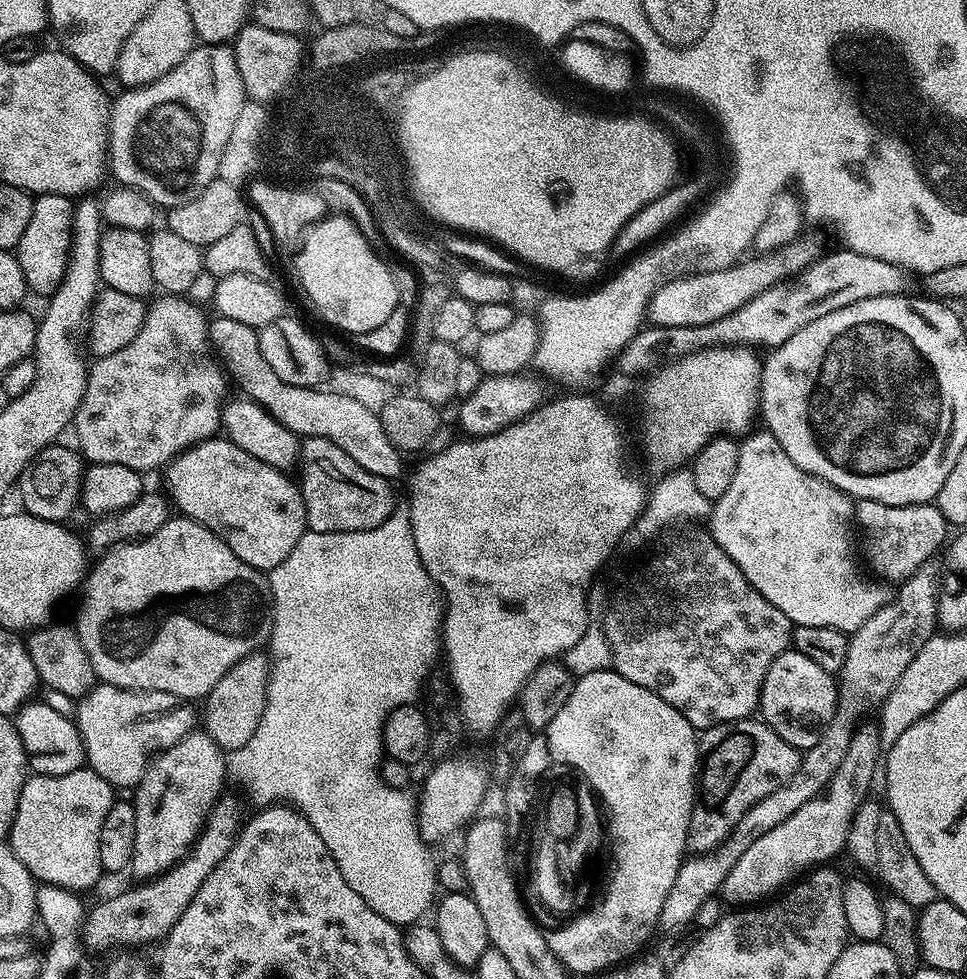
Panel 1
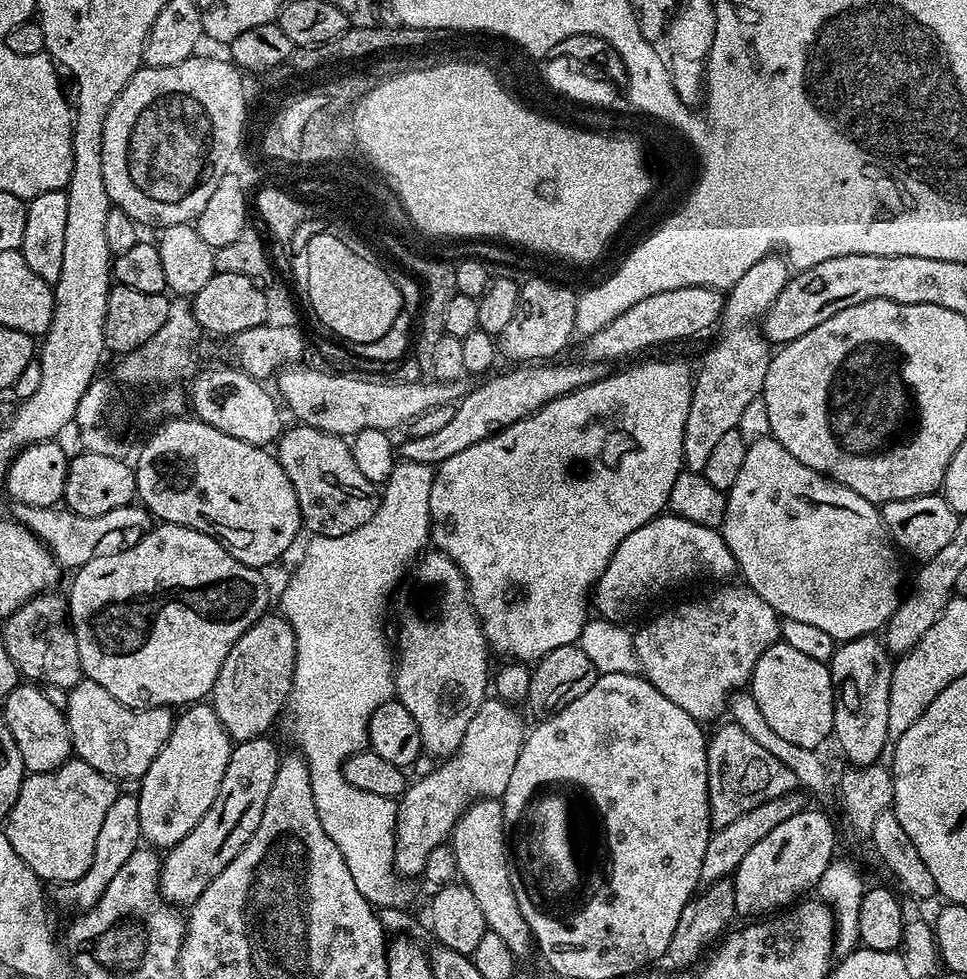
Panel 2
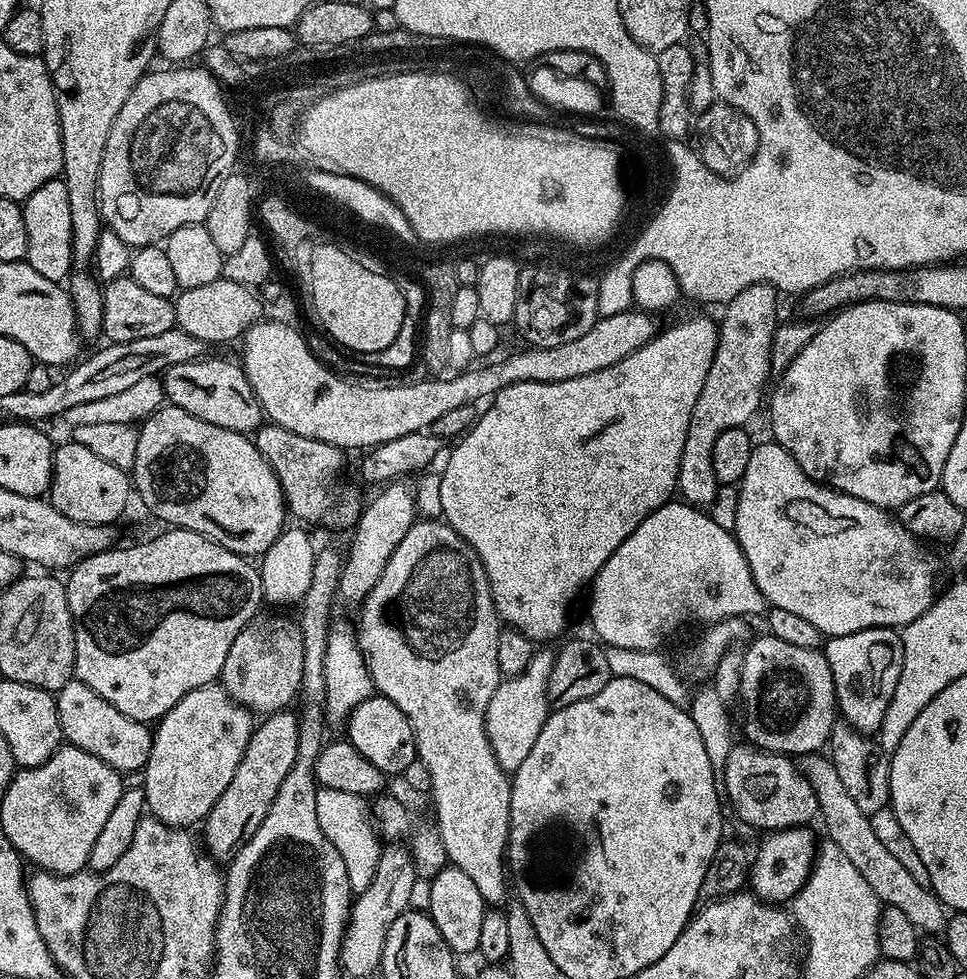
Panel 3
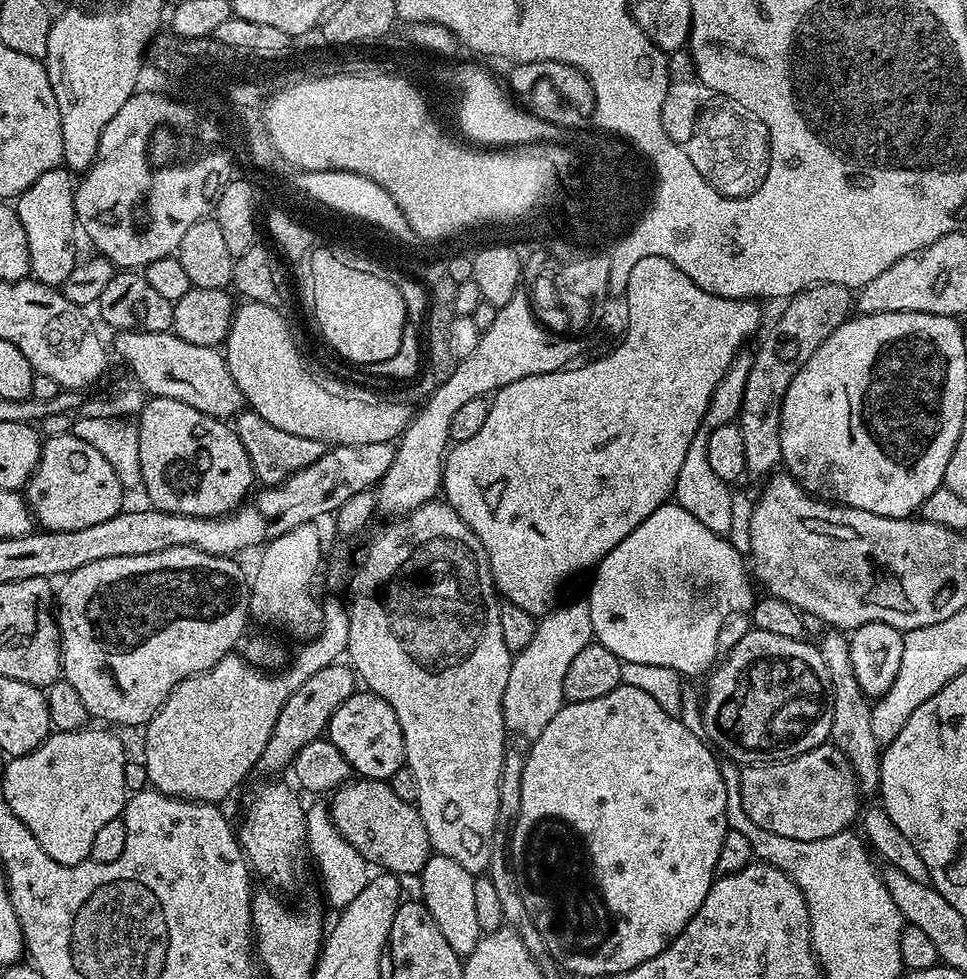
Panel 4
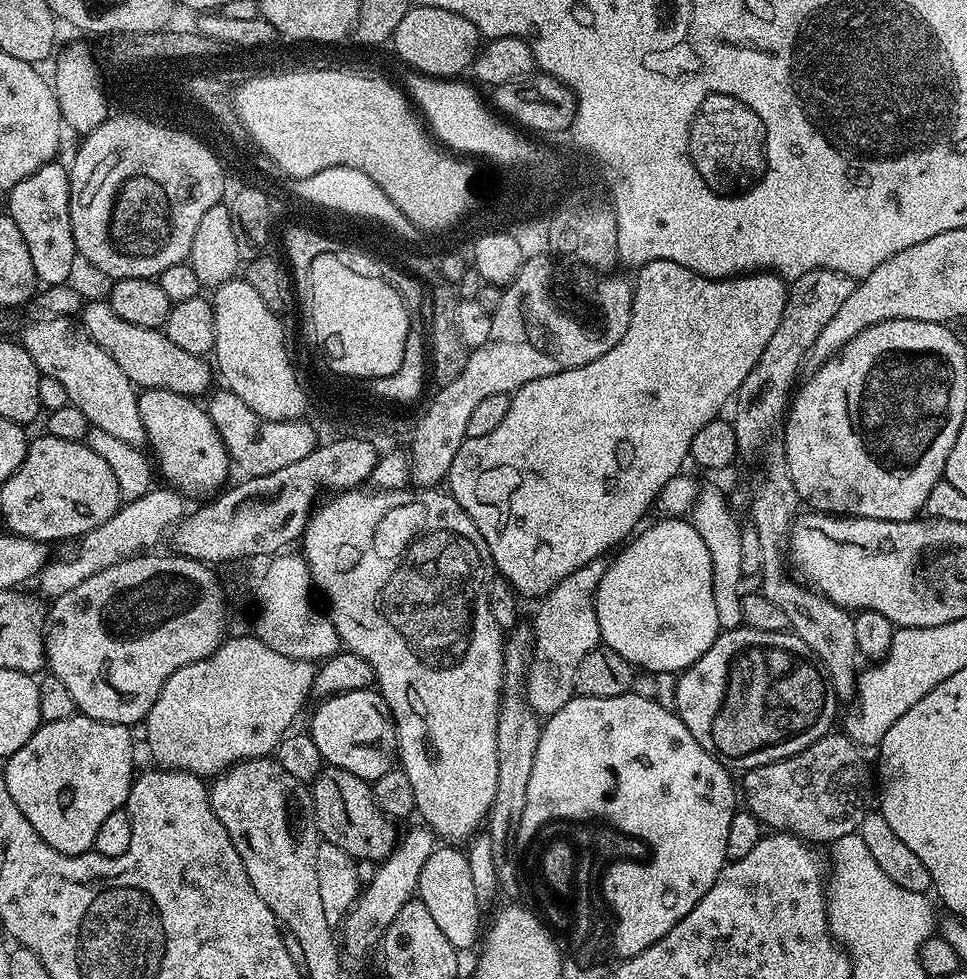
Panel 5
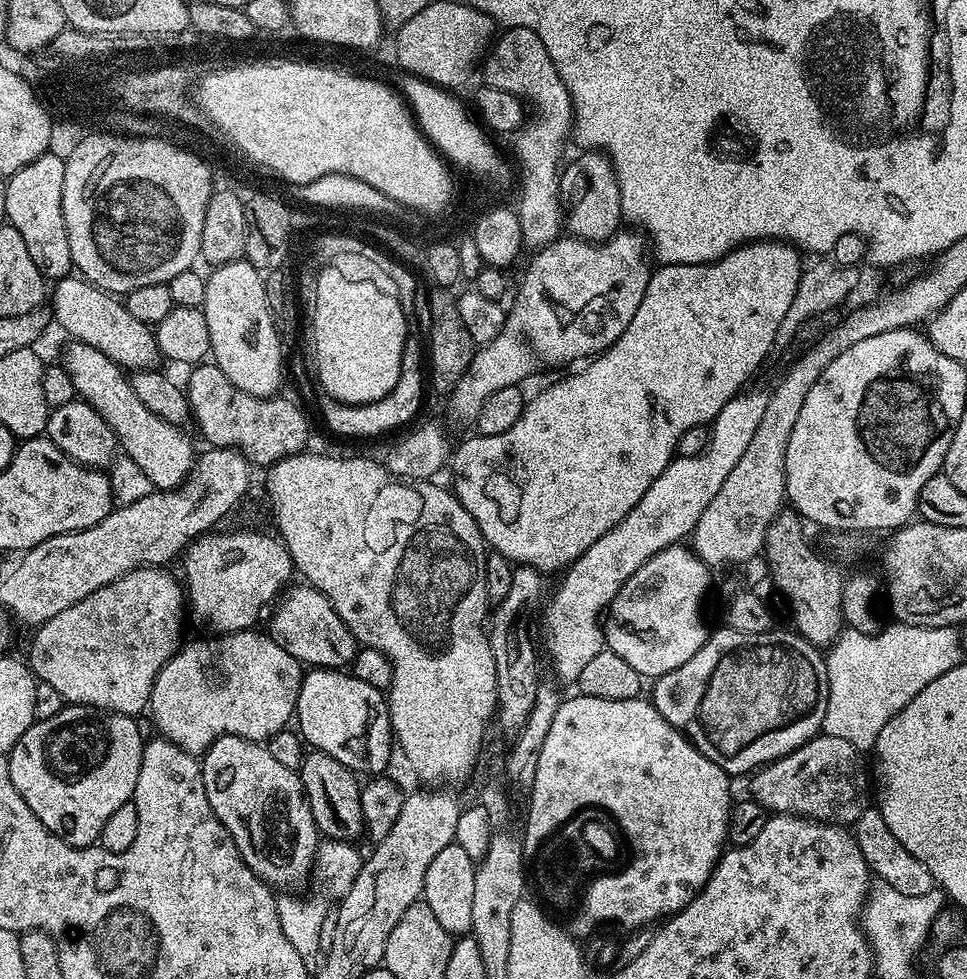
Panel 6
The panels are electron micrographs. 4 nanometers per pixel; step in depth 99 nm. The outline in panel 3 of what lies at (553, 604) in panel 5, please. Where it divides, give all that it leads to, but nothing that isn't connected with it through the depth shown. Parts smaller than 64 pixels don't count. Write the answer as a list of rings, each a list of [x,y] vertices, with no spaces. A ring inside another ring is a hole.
[[[544,646],[533,651],[526,670],[517,676],[501,679],[498,690],[494,690],[494,698],[490,698],[490,706],[486,706],[486,734],[490,746],[494,750],[496,765],[506,774],[514,774],[526,757],[534,742],[538,742],[538,734],[542,734],[542,726],[548,720],[550,705],[548,702],[548,679],[554,659],[553,649]]]

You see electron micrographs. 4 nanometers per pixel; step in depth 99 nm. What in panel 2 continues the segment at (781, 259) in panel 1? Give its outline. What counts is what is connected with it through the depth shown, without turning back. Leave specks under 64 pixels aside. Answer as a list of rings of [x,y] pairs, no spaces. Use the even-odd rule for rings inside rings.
[[[686,286],[678,290],[662,290],[658,294],[650,294],[650,298],[634,302],[634,306],[626,310],[626,314],[618,314],[614,322],[587,337],[583,341],[583,359],[589,364],[608,364],[612,360],[622,359],[623,356],[637,357],[634,355],[654,347],[655,344],[672,344],[675,340],[700,336],[707,328],[715,329],[721,323],[724,297],[725,293],[721,289],[704,286]]]

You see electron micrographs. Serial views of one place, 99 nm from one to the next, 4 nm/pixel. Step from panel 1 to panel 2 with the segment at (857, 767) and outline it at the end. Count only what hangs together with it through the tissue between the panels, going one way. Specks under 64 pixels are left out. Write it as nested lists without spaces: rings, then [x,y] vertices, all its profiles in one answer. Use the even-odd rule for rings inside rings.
[[[875,635],[843,641],[832,655],[832,689],[836,691],[832,736],[840,743],[849,765],[865,768],[877,763],[882,757],[882,746],[890,742],[886,725],[890,719],[890,678],[893,663],[893,653],[888,651],[883,639]],[[805,810],[786,818],[746,853],[731,877],[737,917],[764,918],[797,903],[807,888],[817,887],[834,861],[835,852],[836,828],[826,813]]]

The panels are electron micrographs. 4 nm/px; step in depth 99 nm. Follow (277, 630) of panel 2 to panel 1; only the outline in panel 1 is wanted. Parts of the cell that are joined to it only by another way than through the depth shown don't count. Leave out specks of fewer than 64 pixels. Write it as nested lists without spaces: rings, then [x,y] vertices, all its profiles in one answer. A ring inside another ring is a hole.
[[[263,651],[251,652],[246,658],[242,658],[210,690],[210,694],[203,701],[202,728],[209,738],[217,744],[225,753],[233,752],[236,748],[246,746],[258,730],[258,722],[264,713],[264,707],[268,701],[268,681],[270,679],[270,660]]]

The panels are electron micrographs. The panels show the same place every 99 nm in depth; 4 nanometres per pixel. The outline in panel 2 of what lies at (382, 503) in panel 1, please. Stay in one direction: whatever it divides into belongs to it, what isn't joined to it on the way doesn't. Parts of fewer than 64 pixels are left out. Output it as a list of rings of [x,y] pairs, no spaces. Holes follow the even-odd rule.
[[[309,424],[285,427],[274,445],[276,461],[286,470],[290,486],[298,498],[300,518],[312,536],[341,536],[366,526],[380,505],[377,485],[366,478],[354,460],[349,441],[342,436],[318,430]]]

